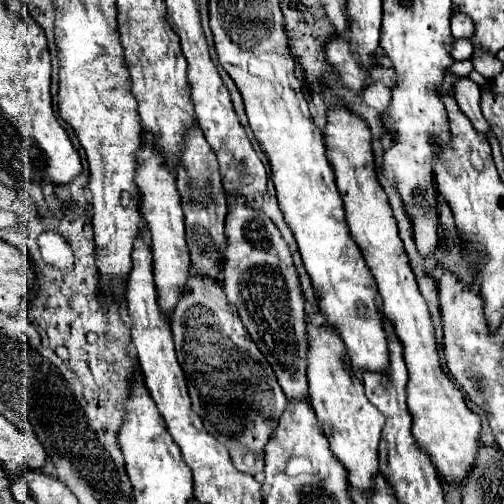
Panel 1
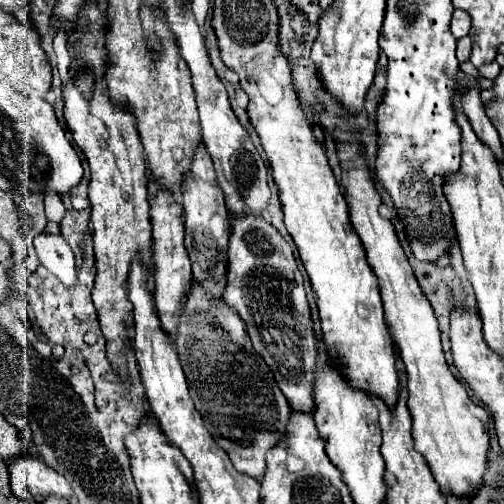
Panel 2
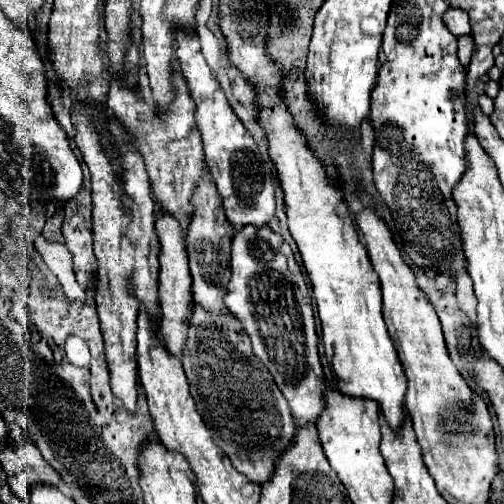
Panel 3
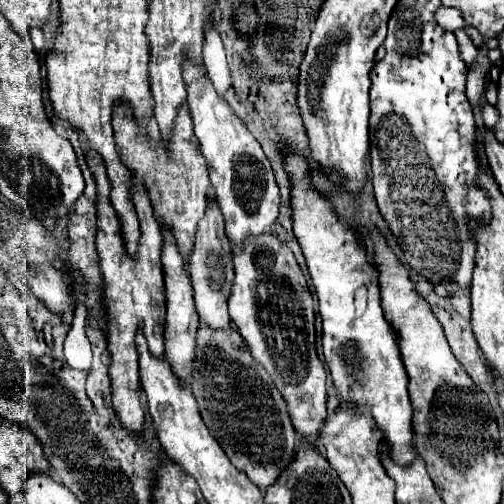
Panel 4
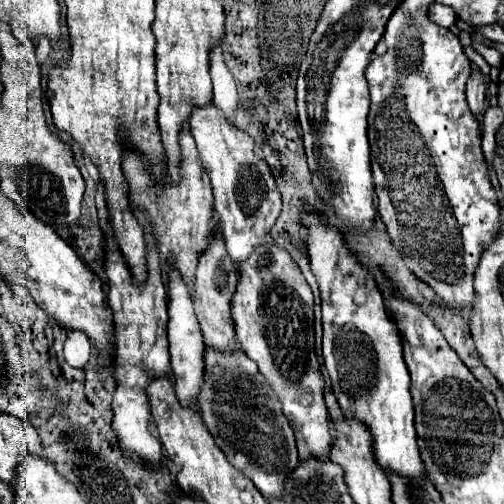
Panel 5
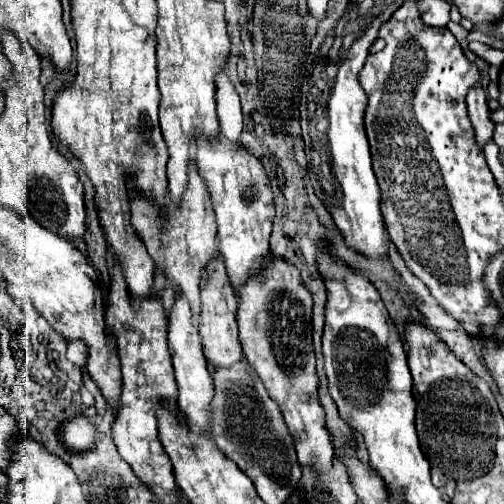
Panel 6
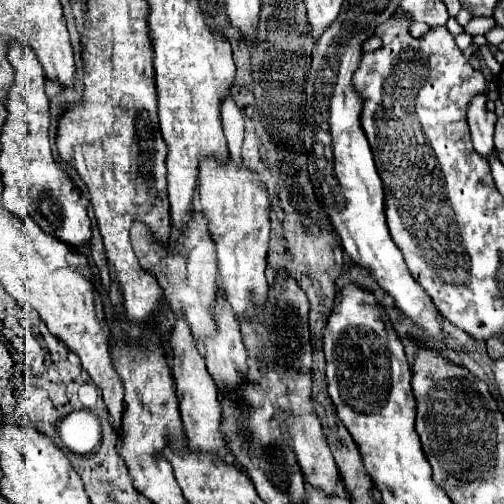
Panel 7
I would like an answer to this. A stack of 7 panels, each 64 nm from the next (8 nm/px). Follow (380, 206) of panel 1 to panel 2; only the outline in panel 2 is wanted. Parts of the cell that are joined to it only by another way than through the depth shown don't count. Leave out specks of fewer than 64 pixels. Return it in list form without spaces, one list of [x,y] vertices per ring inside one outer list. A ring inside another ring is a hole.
[[[340,126],[338,158],[342,164],[346,200],[350,204],[350,222],[362,240],[370,268],[378,276],[386,324],[406,366],[414,446],[428,462],[444,496],[470,498],[478,492],[480,484],[484,484],[484,472],[488,470],[488,412],[468,396],[466,388],[452,374],[444,358],[434,310],[416,282],[416,276],[396,238],[394,226],[378,214],[382,198],[370,180],[368,166],[360,154],[360,142],[350,126]]]

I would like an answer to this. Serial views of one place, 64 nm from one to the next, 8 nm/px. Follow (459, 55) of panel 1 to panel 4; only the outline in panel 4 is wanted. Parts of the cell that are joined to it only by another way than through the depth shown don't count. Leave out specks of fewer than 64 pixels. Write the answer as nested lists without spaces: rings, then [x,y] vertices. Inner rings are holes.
[[[458,29],[454,34],[458,42],[460,57],[467,65],[473,63],[478,56],[478,50],[474,46],[472,40],[464,29]]]

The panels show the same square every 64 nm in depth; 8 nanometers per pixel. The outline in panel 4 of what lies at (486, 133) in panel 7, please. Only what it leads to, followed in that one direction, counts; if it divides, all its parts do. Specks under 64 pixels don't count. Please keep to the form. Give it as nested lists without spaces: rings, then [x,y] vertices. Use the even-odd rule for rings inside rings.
[[[480,48],[480,56],[478,60],[470,66],[468,72],[468,82],[466,82],[466,96],[470,100],[470,104],[476,104],[486,88],[486,72],[490,68],[490,60],[486,58],[486,48]]]

